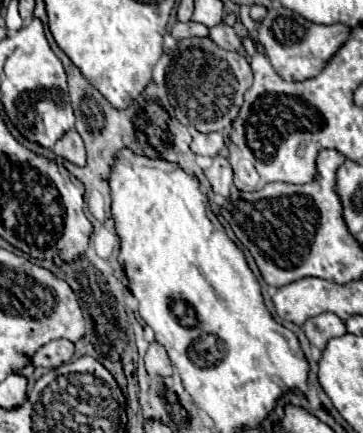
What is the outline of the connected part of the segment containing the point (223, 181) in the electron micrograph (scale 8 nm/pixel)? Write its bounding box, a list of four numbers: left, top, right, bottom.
[205,155,233,197]

